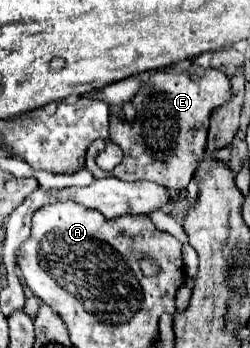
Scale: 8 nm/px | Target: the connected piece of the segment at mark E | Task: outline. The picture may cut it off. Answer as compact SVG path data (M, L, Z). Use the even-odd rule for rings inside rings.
M191 64L187 72L153 70L151 78L141 84L137 96L131 100L137 118L133 124L121 122L111 116L109 138L123 150L123 160L111 172L97 166L95 158L103 151L105 142L92 142L86 153L85 167L95 178L121 178L121 180L151 180L169 190L183 190L191 182L197 164L197 140L207 138L211 112L231 100L231 80L219 70L205 70ZM193 168L193 170L189 170Z

